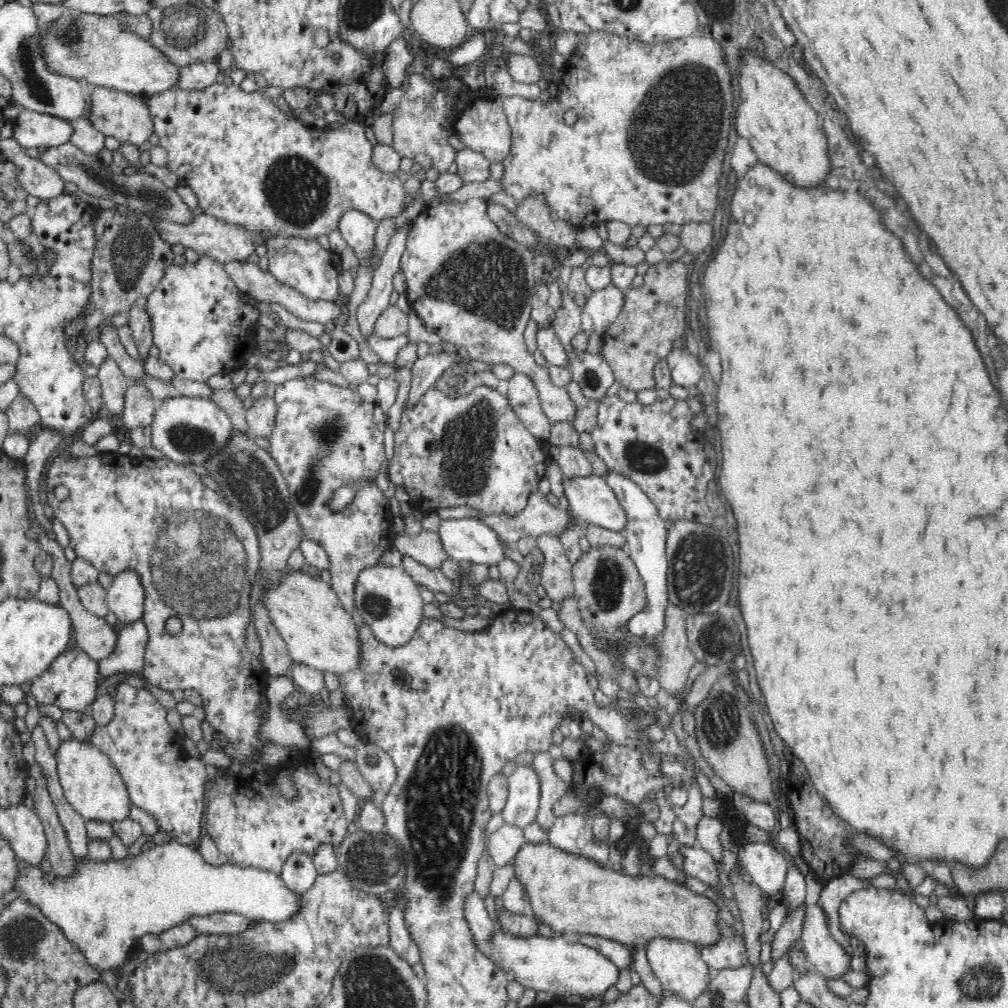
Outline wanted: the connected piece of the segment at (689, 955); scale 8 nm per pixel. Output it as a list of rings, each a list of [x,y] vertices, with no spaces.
[[[656,937],[646,944],[647,959],[652,971],[666,989],[686,1002],[694,1002],[704,990],[709,988],[709,982],[714,976],[714,971],[702,960],[698,945],[682,939],[668,939]]]

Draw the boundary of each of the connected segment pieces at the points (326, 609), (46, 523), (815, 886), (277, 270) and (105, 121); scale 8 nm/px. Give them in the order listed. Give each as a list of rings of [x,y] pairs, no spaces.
[[[287,568],[278,575],[280,582],[262,593],[264,607],[287,645],[294,663],[309,664],[322,672],[334,672],[341,676],[361,665],[360,633],[356,621],[342,607],[337,594],[332,591],[331,584],[315,577],[302,569],[291,572]]]
[[[52,429],[39,430],[35,439],[31,442],[23,462],[27,476],[28,496],[34,508],[36,518],[46,532],[52,533],[51,522],[44,515],[42,503],[40,501],[40,482],[43,480],[46,462],[54,456],[55,448],[64,444],[63,435],[54,434]]]
[[[813,876],[807,877],[807,896],[806,903],[806,916],[804,916],[804,924],[802,924],[802,936],[800,942],[802,945],[805,958],[808,960],[809,966],[814,967],[814,970],[825,978],[832,978],[832,980],[844,979],[844,975],[849,974],[851,969],[852,957],[846,955],[846,951],[841,947],[830,935],[828,929],[828,922],[824,911],[818,906],[820,890],[822,890],[823,883]]]
[[[274,234],[268,244],[268,271],[282,284],[297,290],[302,296],[321,301],[339,302],[342,297],[338,278],[341,275],[340,255],[330,249],[322,248],[312,238],[300,239]]]
[[[96,87],[92,92],[92,100],[88,114],[84,118],[105,137],[114,137],[121,143],[142,145],[155,133],[153,121],[143,96],[128,94],[125,91]]]

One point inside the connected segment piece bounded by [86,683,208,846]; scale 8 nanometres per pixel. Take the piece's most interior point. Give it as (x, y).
(160, 779)

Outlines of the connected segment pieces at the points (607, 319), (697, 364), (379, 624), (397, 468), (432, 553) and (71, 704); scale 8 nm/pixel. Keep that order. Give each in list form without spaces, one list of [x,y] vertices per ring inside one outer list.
[[[610,284],[599,291],[592,291],[583,308],[591,315],[593,330],[601,335],[618,320],[624,304],[624,292]]]
[[[687,348],[672,349],[666,356],[666,361],[671,371],[673,384],[684,386],[690,390],[695,389],[695,385],[703,379],[703,373],[706,372],[706,367]]]
[[[379,563],[366,568],[355,587],[355,606],[373,636],[384,645],[402,647],[417,634],[425,615],[425,604],[418,591],[418,584],[404,571],[404,567],[382,566]]]
[[[479,384],[474,387],[472,392],[466,396],[458,396],[454,393],[447,394],[440,389],[430,386],[420,398],[420,402],[416,402],[416,406],[412,408],[404,408],[401,414],[400,427],[395,432],[395,446],[393,461],[391,462],[391,469],[389,470],[389,480],[395,485],[402,486],[408,493],[410,493],[411,504],[416,504],[418,510],[422,512],[428,508],[437,508],[441,512],[456,506],[471,506],[476,510],[482,512],[484,516],[491,515],[496,517],[498,515],[515,515],[521,513],[526,508],[528,498],[532,491],[538,488],[538,482],[544,476],[546,469],[551,464],[552,456],[548,452],[548,443],[545,440],[537,439],[518,418],[514,412],[512,405],[508,402],[508,397],[503,396],[496,389]]]
[[[422,531],[420,534],[398,535],[392,544],[402,554],[424,564],[431,570],[440,570],[444,560],[448,560],[448,553],[440,541],[438,531]]]
[[[75,647],[60,654],[40,676],[31,680],[31,694],[36,702],[54,704],[63,712],[87,712],[101,693],[103,690],[98,682],[98,661]]]

